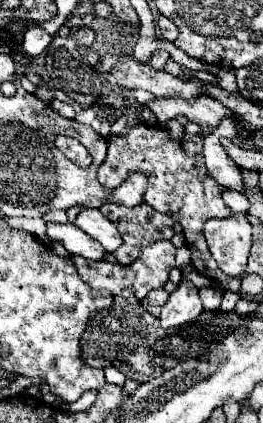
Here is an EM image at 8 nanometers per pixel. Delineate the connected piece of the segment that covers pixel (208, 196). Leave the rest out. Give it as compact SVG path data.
M138 123L132 129L128 129L124 135L112 135L106 139L108 141L108 155L104 163L98 169L98 181L102 187L108 191L116 189L126 181L130 173L144 173L148 177L146 191L144 191L144 201L156 211L171 216L174 213L176 221L184 227L186 235L186 245L192 251L192 265L198 273L220 279L220 269L216 261L212 259L208 245L204 241L202 227L208 219L212 217L226 217L232 215L230 207L222 199L224 187L220 187L206 171L204 157L202 155L186 155L184 147L180 141L170 139L170 135L156 125L148 123Z

